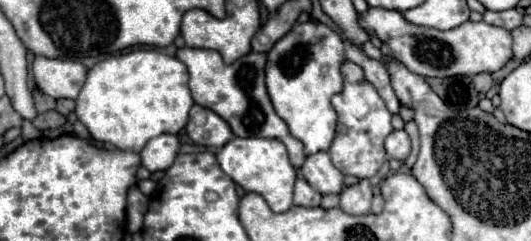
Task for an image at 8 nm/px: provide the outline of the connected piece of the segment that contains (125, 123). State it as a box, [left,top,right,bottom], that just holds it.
[75,50,193,152]

